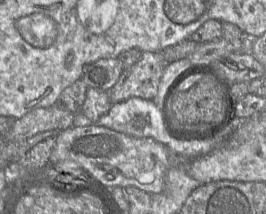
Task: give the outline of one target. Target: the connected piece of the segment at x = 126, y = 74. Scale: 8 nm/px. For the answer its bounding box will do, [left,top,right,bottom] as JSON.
[107,52,167,103]

